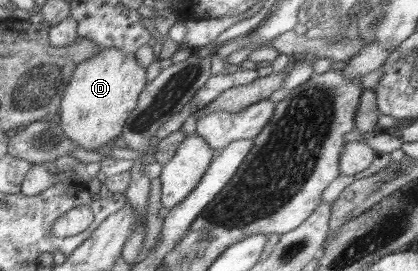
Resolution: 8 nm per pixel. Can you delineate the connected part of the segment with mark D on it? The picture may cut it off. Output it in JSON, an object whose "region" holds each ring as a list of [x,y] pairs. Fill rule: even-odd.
{"region":[[[114,48],[100,49],[95,56],[87,58],[76,66],[71,80],[62,93],[56,123],[60,126],[63,137],[84,151],[98,150],[107,143],[117,140],[121,137],[126,117],[134,110],[145,84],[145,69],[136,63],[133,55],[125,54]]]}

